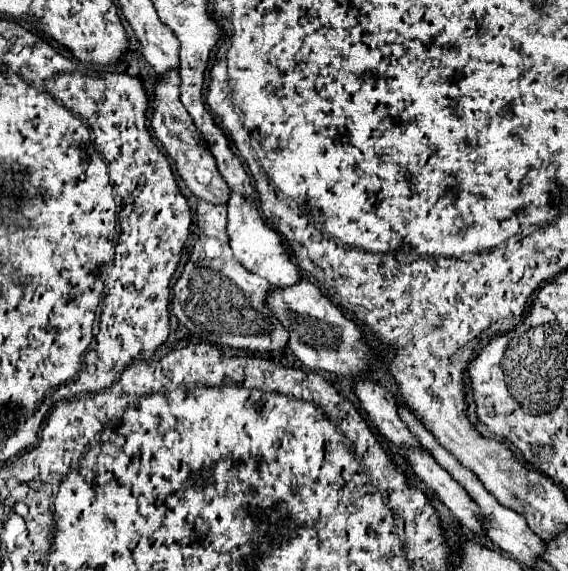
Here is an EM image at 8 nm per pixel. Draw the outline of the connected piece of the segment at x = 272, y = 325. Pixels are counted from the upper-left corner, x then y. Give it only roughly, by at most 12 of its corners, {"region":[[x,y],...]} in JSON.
{"region":[[200,203],[200,239],[172,311],[220,347],[278,351],[272,285],[230,249],[226,205]]}

